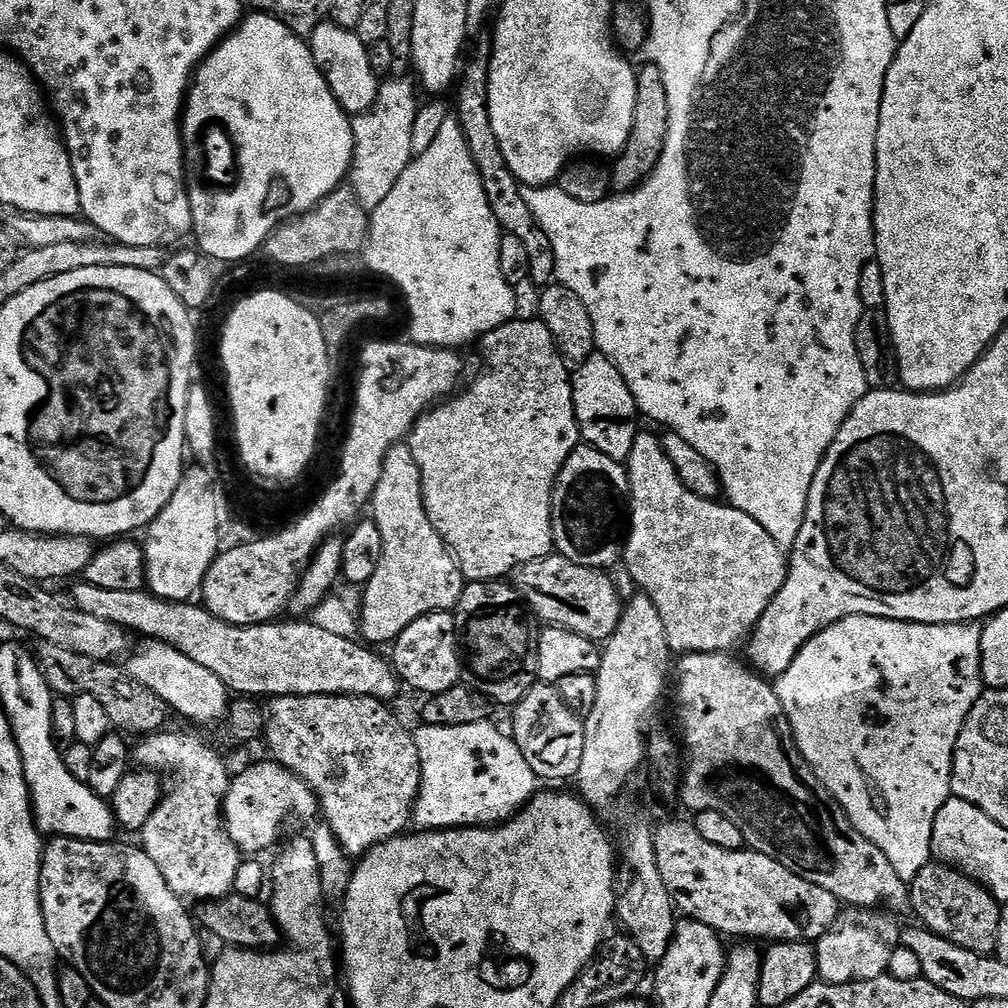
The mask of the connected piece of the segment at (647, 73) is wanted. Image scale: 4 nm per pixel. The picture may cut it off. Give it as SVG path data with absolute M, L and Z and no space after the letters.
M651 62L645 63L646 66L642 67L636 73L636 105L634 106L634 126L630 126L630 138L626 142L626 146L620 151L620 155L615 157L613 168L610 168L610 188L613 193L619 194L622 192L631 192L632 189L637 188L643 180L648 178L648 175L656 168L658 162L662 158L662 150L668 141L668 131L670 130L670 102L666 98L666 82L662 82L662 70L658 70L658 66Z

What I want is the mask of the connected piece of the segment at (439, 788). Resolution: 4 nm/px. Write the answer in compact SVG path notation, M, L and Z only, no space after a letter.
M486 720L470 722L466 726L430 726L421 723L420 729L415 729L420 759L420 789L412 808L412 824L417 829L499 826L505 820L512 819L536 795L538 778L534 770L530 770L530 762L526 762L522 750L518 750L511 735L494 725L495 723Z

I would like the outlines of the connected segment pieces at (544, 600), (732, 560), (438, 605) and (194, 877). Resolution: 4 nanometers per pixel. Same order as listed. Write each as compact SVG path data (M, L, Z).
M553 554L521 566L515 573L514 584L545 625L574 630L582 638L604 642L614 634L622 611L620 592L608 575L607 571L578 566L562 555Z
M641 431L634 438L634 450L630 450L626 461L626 471L628 473L628 491L630 493L630 531L626 536L626 547L622 557L623 563L628 563L628 572L632 575L632 580L637 584L639 591L658 606L658 614L662 618L662 626L666 626L666 638L668 645L672 648L673 653L687 654L690 652L726 652L731 653L735 644L743 645L748 637L752 635L752 629L762 618L766 606L782 590L782 586L788 577L788 566L786 563L785 549L774 538L770 538L768 531L758 523L750 514L742 510L733 508L727 502L717 502L716 500L707 500L698 498L678 478L678 470L674 470L674 462L666 458L666 450L659 435L655 436L652 432Z
M401 442L386 450L382 474L370 501L370 518L382 533L382 559L378 570L374 570L374 578L362 588L364 601L358 607L359 635L369 645L388 646L410 622L431 612L455 609L466 581L451 548L446 546L438 530L434 530L426 514L422 474L407 443Z
M157 730L141 739L135 745L134 760L141 769L176 776L172 780L172 789L165 791L160 798L160 804L150 814L144 823L142 847L144 853L162 870L162 878L166 878L166 886L174 890L174 894L185 901L203 902L218 900L232 892L234 874L238 874L238 866L242 859L240 848L230 838L224 825L224 799L228 793L230 771L224 765L224 760L196 732L168 732Z

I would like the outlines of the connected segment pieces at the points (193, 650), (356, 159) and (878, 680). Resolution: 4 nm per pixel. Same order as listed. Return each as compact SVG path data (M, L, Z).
M87 582L76 583L71 585L73 588L70 600L78 610L82 610L85 614L91 614L94 618L102 618L106 622L110 622L114 626L124 629L124 631L129 634L141 632L144 638L148 640L161 640L164 644L174 646L182 654L186 654L186 658L194 658L194 662L198 662L198 666L206 666L206 670L218 674L218 678L224 684L227 684L233 693L239 694L244 698L265 698L264 696L268 696L267 698L275 698L278 696L313 696L314 694L326 694L327 696L373 696L375 700L392 702L392 699L399 694L400 688L402 689L402 681L400 677L396 675L396 669L392 667L391 663L389 663L385 657L383 660L383 658L376 653L379 651L373 650L371 647L365 646L363 643L355 640L347 640L346 638L338 637L337 634L330 634L329 631L322 630L321 627L311 622L299 624L296 620L288 620L285 624L280 624L281 622L269 622L266 624L251 624L250 626L234 626L230 622L219 620L215 614L209 612L207 608L196 602L163 600L162 598L158 598L153 592L149 592L144 588L139 588L138 590L102 590L102 586L94 586Z
M408 78L385 79L378 90L374 106L367 112L358 112L351 117L355 154L352 156L352 170L348 178L365 211L371 212L382 204L413 159L411 135L418 109L418 88L410 81Z
M847 616L837 624L831 624L822 630L790 662L787 670L775 677L774 687L782 702L782 710L792 727L792 736L796 740L802 758L816 771L817 778L822 782L824 791L831 794L840 804L840 809L848 817L848 821L862 834L862 838L870 838L886 858L890 858L890 866L894 866L898 878L911 882L918 870L933 859L932 831L934 818L938 810L952 796L952 755L958 742L958 734L966 722L972 707L978 702L982 691L980 675L980 639L984 633L979 623L967 624L915 624L905 620L890 618L874 618L873 616Z

